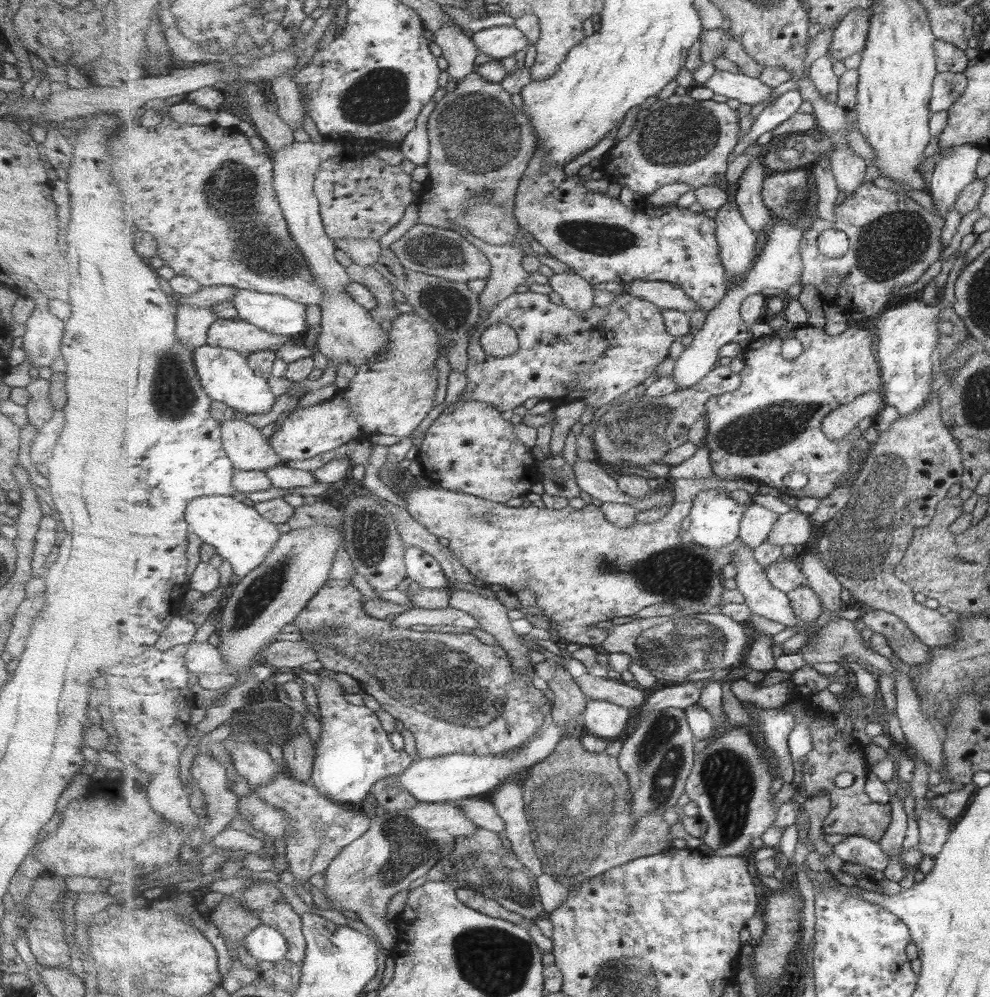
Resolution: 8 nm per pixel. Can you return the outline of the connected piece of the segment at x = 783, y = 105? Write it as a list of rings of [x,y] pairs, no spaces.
[[[799,89],[785,92],[785,94],[771,100],[753,120],[750,131],[739,139],[739,144],[735,146],[732,153],[734,158],[749,149],[751,143],[756,143],[761,134],[772,132],[775,128],[781,126],[783,122],[795,116],[797,110],[801,108],[803,100],[804,97]]]

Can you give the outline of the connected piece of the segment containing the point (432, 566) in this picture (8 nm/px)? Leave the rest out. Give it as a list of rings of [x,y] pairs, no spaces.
[[[417,546],[407,547],[405,563],[408,568],[408,577],[419,584],[420,587],[432,589],[451,589],[447,576],[441,570],[439,560]]]

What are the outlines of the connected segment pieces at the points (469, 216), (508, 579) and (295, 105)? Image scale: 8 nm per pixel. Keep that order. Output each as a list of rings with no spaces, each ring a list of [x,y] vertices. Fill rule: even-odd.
[[[473,72],[436,104],[436,109],[428,120],[428,134],[431,154],[426,166],[429,172],[417,201],[421,208],[418,222],[446,229],[449,229],[449,224],[453,222],[489,244],[520,244],[522,230],[514,215],[515,196],[528,164],[535,155],[537,133],[532,127],[530,117],[511,102],[511,93],[501,84],[489,82],[477,72]],[[483,189],[493,189],[494,196],[464,206],[469,199],[478,197]]]
[[[681,478],[670,483],[675,490],[675,504],[667,516],[651,524],[639,521],[629,528],[617,527],[605,517],[603,509],[593,503],[581,510],[571,506],[564,510],[537,506],[511,508],[477,496],[450,492],[438,486],[423,488],[420,485],[409,486],[401,498],[406,501],[407,510],[417,523],[435,537],[449,540],[448,548],[471,575],[488,586],[501,584],[506,590],[529,590],[534,593],[534,610],[551,619],[551,629],[557,633],[560,641],[587,646],[589,636],[585,636],[585,628],[609,623],[613,618],[633,617],[652,604],[675,603],[679,607],[680,624],[686,625],[692,615],[713,613],[723,603],[727,603],[722,599],[725,589],[721,583],[724,580],[721,570],[725,564],[731,563],[735,550],[745,546],[749,548],[749,545],[737,540],[721,551],[701,547],[688,537],[682,538],[681,522],[691,515],[693,500],[705,490],[719,489],[729,493],[747,490],[747,494],[754,496],[759,493],[758,484],[754,486],[750,481],[739,483],[713,478]]]
[[[283,72],[271,81],[275,94],[278,113],[290,124],[293,130],[303,126],[303,109],[301,107],[301,90],[299,84],[291,78],[292,72]]]

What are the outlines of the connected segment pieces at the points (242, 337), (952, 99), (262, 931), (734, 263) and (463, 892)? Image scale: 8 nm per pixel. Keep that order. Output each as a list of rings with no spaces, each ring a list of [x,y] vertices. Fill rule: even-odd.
[[[219,317],[208,332],[208,344],[215,347],[228,348],[246,356],[259,350],[276,350],[290,340],[291,335],[269,334],[263,328],[249,321]]]
[[[939,72],[934,81],[930,111],[948,110],[965,94],[968,79],[964,73]]]
[[[267,924],[259,925],[245,938],[246,947],[251,957],[257,961],[282,963],[288,956],[288,940],[276,928]]]
[[[733,195],[715,217],[721,262],[728,272],[729,288],[743,281],[754,267],[759,235],[747,224]]]
[[[458,888],[456,891],[459,900],[464,901],[466,905],[485,913],[487,916],[501,917],[502,919],[513,921],[515,924],[522,926],[528,925],[531,922],[529,919],[526,920],[523,915],[510,911],[500,902],[497,902],[497,900],[489,898],[476,890]]]

